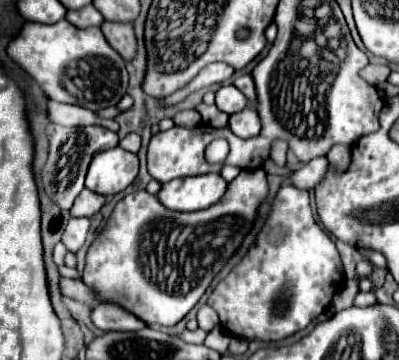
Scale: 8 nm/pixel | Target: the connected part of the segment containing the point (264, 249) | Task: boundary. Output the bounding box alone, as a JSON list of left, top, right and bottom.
[208,185,342,341]

